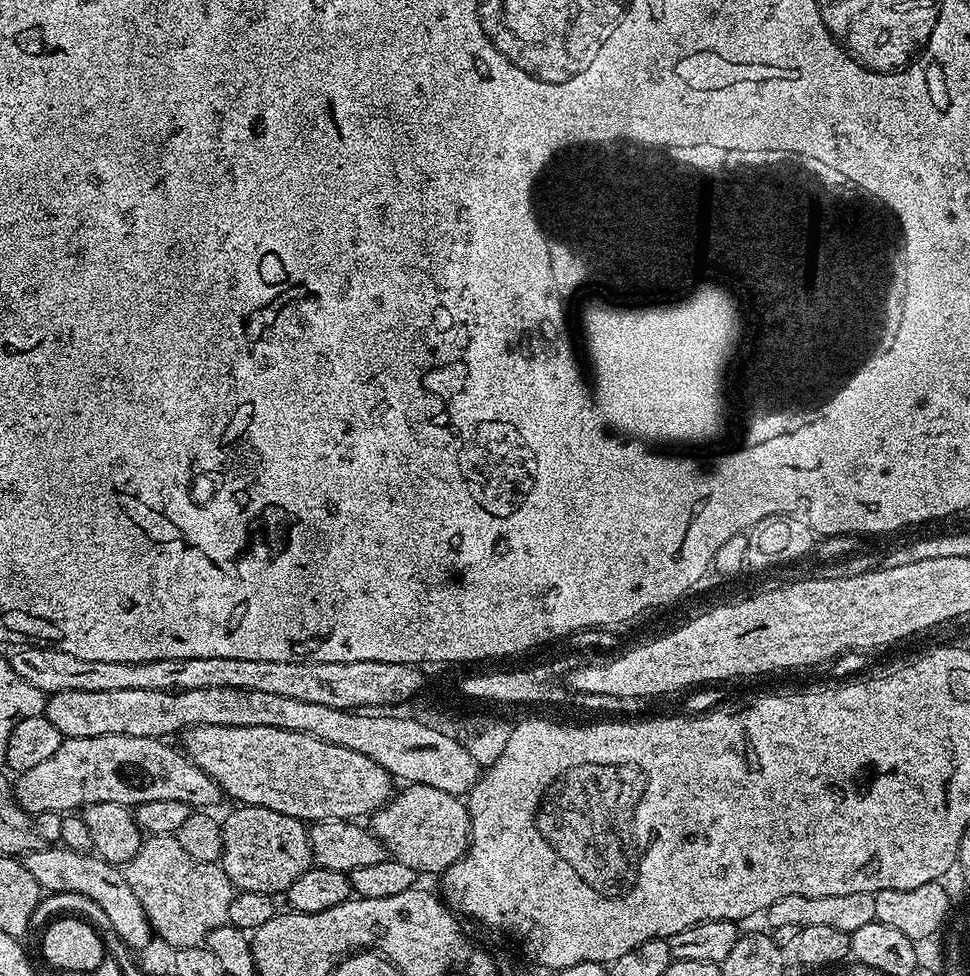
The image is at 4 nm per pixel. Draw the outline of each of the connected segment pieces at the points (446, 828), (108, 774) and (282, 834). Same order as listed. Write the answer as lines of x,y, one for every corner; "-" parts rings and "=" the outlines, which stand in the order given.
410,784
401,789
377,812
372,813
372,833
384,843
391,859
406,862
406,866
410,866
417,874
443,874
468,849
472,825
468,817
468,805
461,797
446,794
446,790
434,790
434,786
=
102,734
94,738
74,738
69,736
61,739
58,750
54,750
53,756
45,758
39,766
33,766
32,769
19,773
14,780
14,795
16,801
22,805
30,814
37,812
58,812
61,814
72,814
77,810
82,810
88,804
94,802
118,802
119,804
126,804
135,806
142,802
158,802
162,798
166,798
169,802
186,802
189,809
192,810
208,810
222,800
222,793
220,787
214,782
214,778
210,778
210,774
206,774
202,770
198,770
198,766
194,766
194,762
184,755
179,747
171,748
171,743
165,742
163,739
155,736
127,736
126,734
=
250,804
236,806
228,817
223,817
220,829
222,854
218,863
226,878
230,878
233,889
275,897
276,892
287,893
294,878
306,874
306,870
313,867
308,828
303,820

